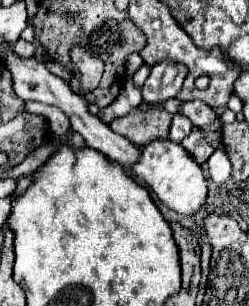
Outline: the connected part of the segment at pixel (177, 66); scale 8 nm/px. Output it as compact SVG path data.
M165 59L151 67L143 85L143 101L155 103L175 97L181 91L188 69L183 64Z

